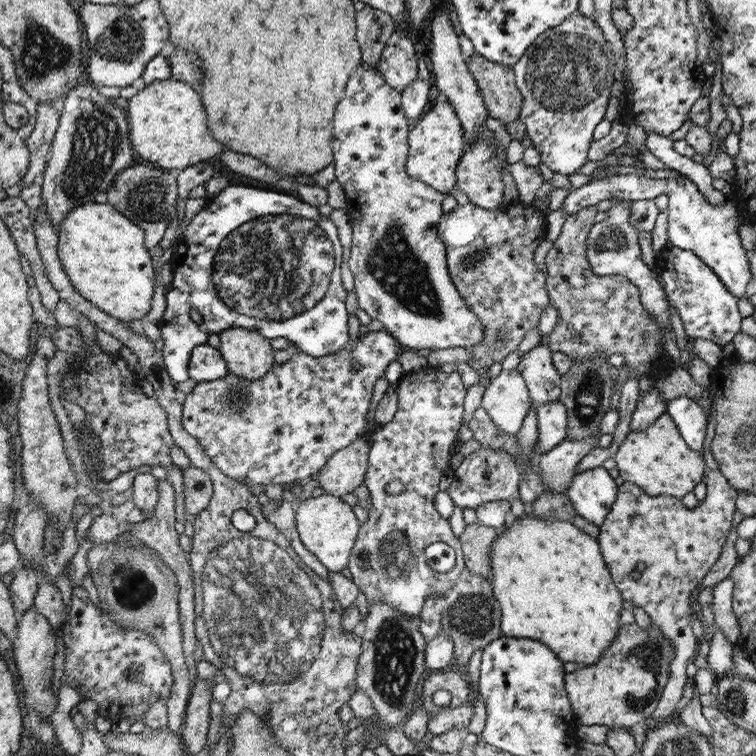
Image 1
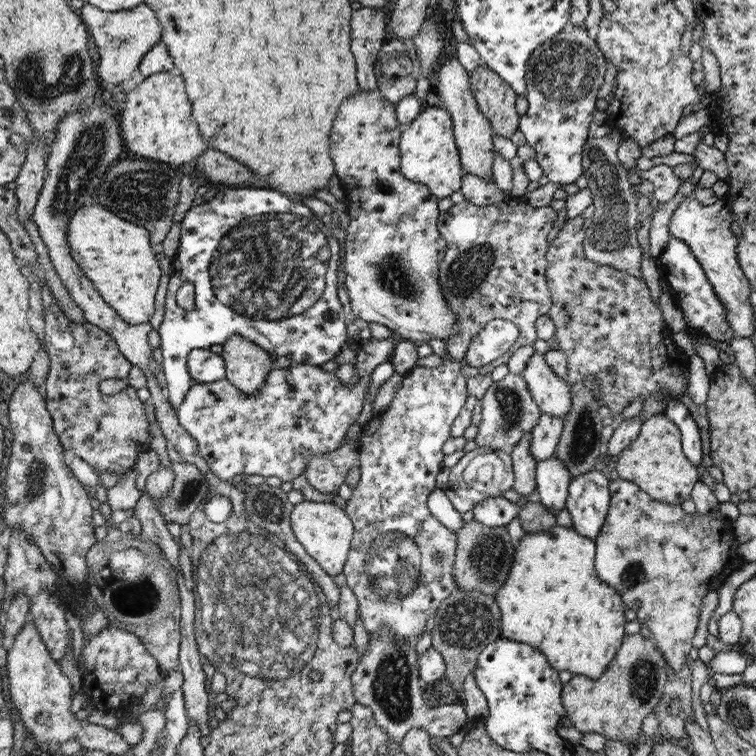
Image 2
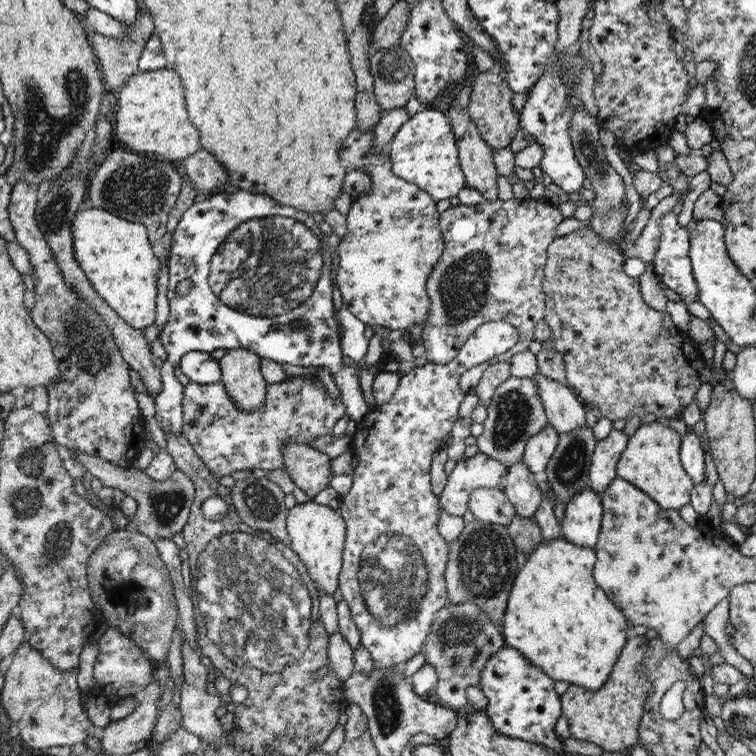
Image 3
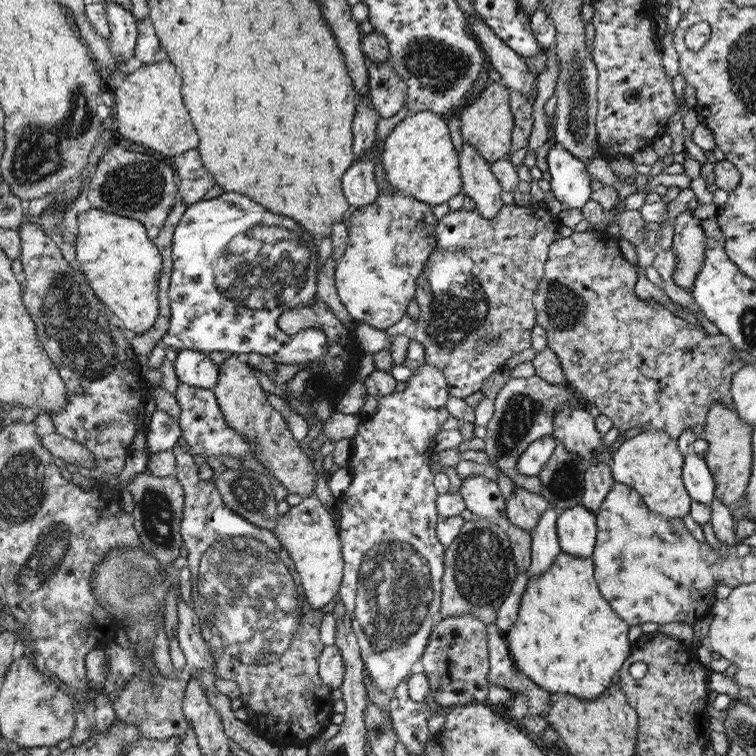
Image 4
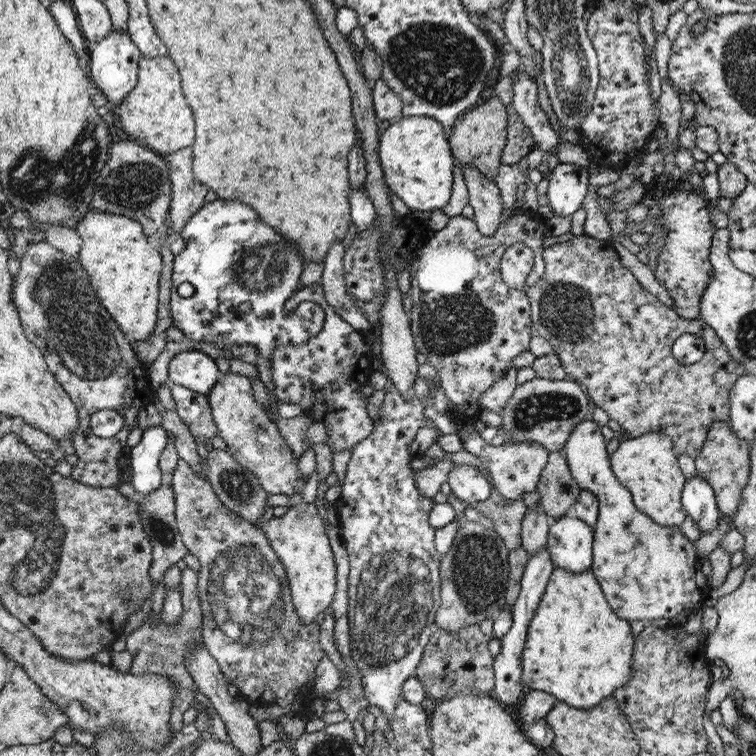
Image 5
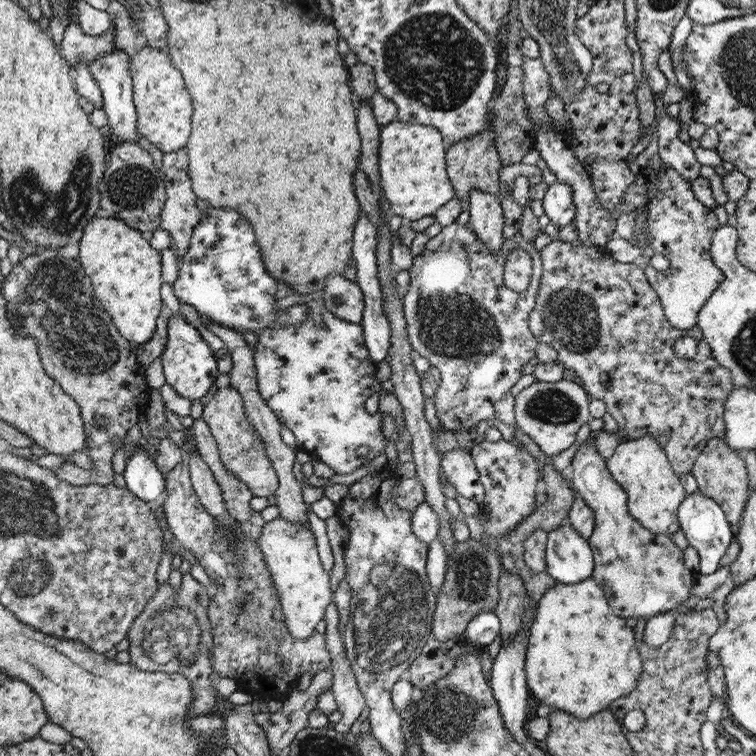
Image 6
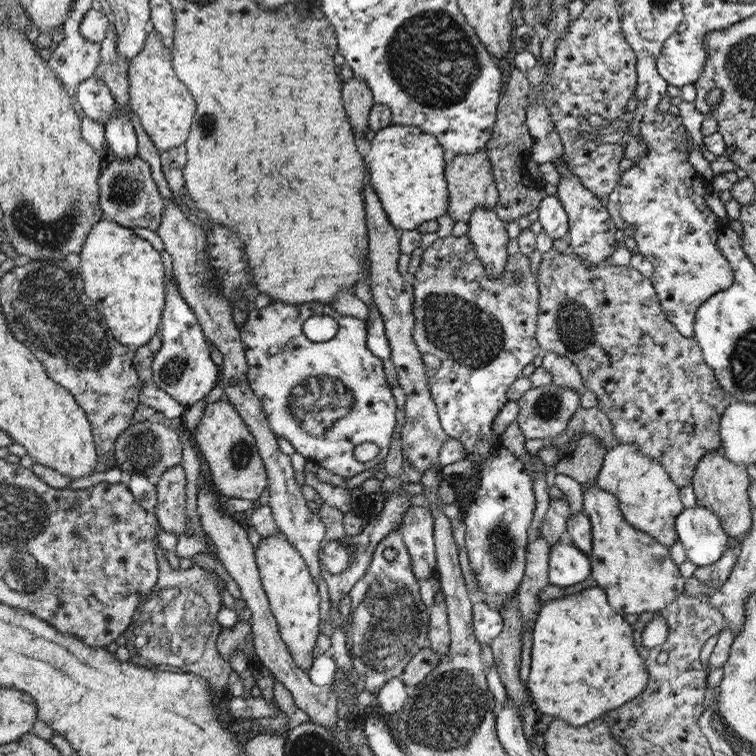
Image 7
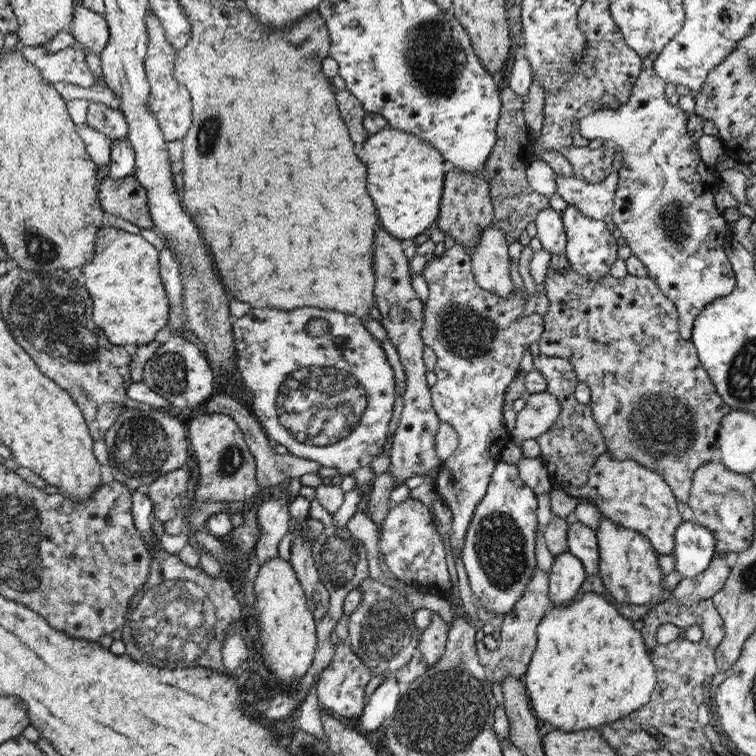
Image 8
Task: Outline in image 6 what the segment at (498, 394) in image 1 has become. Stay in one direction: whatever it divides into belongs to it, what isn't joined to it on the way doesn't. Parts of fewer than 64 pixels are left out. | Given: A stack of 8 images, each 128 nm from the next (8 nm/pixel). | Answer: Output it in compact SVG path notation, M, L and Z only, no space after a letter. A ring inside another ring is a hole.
M568 377L556 382L534 381L515 396L515 419L520 428L550 459L563 450L570 448L576 440L576 433L582 424L589 422L589 394L578 380Z

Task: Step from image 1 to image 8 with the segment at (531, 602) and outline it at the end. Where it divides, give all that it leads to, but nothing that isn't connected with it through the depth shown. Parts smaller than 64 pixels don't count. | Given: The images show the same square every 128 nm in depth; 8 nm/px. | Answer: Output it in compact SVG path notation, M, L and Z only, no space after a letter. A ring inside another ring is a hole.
M586 592L568 606L551 608L537 625L536 648L522 678L536 718L564 732L576 732L600 728L642 708L649 701L657 679L642 633L632 623L623 618L606 597L596 592Z

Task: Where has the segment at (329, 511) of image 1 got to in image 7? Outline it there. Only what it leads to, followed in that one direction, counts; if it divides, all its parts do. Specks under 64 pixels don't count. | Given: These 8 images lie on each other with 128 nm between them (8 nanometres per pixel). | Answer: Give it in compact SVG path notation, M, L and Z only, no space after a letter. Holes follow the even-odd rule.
M282 531L268 536L268 540L260 541L255 549L255 562L282 640L289 648L294 662L302 670L308 670L313 665L313 650L321 633L319 586L310 576L310 570L300 552L290 544Z

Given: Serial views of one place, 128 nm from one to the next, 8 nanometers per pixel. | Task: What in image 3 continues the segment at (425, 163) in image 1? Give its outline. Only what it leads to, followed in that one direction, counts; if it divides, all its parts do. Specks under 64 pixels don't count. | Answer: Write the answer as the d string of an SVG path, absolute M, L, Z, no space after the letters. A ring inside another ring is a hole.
M423 108L400 127L400 131L388 145L392 172L409 183L417 184L424 192L428 192L436 203L458 196L460 190L467 185L460 168L453 128L448 124L446 113Z

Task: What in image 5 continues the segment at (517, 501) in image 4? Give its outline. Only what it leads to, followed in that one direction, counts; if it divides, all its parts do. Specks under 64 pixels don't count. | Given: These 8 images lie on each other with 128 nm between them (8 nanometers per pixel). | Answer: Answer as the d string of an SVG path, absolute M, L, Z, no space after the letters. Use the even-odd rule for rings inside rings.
M538 502L534 510L526 511L521 522L521 545L532 556L547 545L550 518Z

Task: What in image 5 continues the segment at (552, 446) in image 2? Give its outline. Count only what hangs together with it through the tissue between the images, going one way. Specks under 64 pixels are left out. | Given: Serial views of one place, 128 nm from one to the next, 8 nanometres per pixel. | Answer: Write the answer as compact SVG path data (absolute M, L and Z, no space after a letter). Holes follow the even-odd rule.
M473 423L458 424L459 437L463 441L464 450L474 454L480 462L490 470L489 482L494 482L499 495L512 500L522 500L522 494L537 490L537 482L547 463L549 453L542 443L522 442L520 444L503 443L490 445L476 432Z

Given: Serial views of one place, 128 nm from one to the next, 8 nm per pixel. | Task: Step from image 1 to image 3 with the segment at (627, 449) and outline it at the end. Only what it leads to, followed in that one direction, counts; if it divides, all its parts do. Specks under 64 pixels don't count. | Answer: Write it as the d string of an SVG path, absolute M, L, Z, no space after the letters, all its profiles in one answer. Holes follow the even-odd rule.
M660 421L641 424L629 437L627 447L617 462L617 482L628 481L651 496L663 509L679 511L690 502L695 485L681 463L681 437L681 434Z

